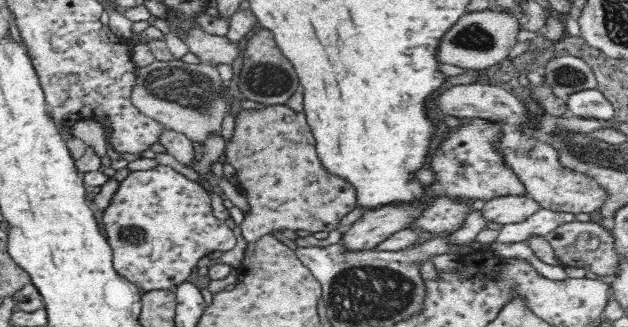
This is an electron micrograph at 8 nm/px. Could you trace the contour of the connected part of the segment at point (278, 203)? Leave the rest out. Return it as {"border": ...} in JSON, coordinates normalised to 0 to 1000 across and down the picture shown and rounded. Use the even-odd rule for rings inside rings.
{"border":[[[457,318],[424,324],[416,336],[387,336],[374,364],[373,416],[360,450],[363,502],[376,520],[373,554],[385,575],[398,624],[398,651],[384,682],[384,716],[393,740],[411,737],[433,706],[463,700],[494,713],[535,703],[543,673],[570,633],[567,581],[554,550],[525,532],[506,483],[503,422],[490,382],[487,349],[460,330]]]}

